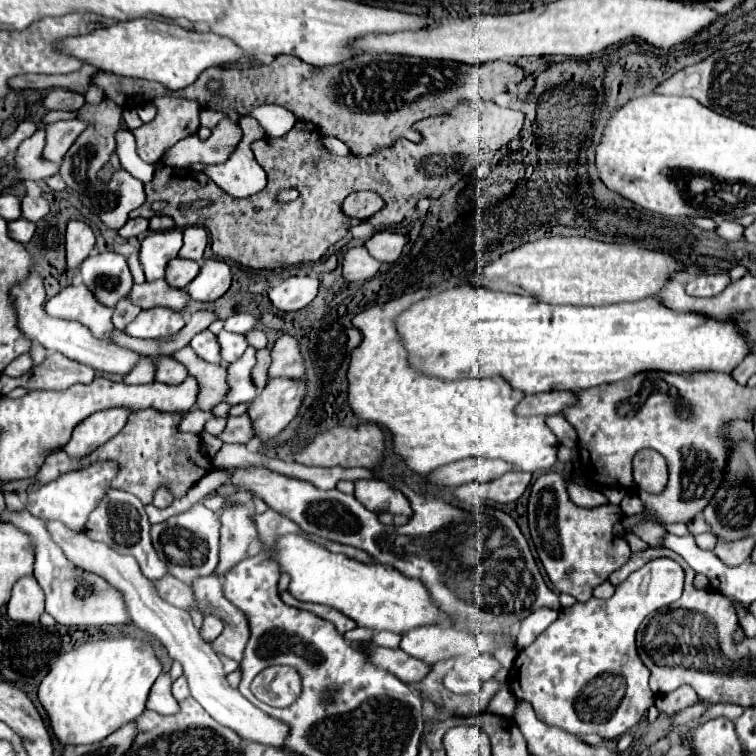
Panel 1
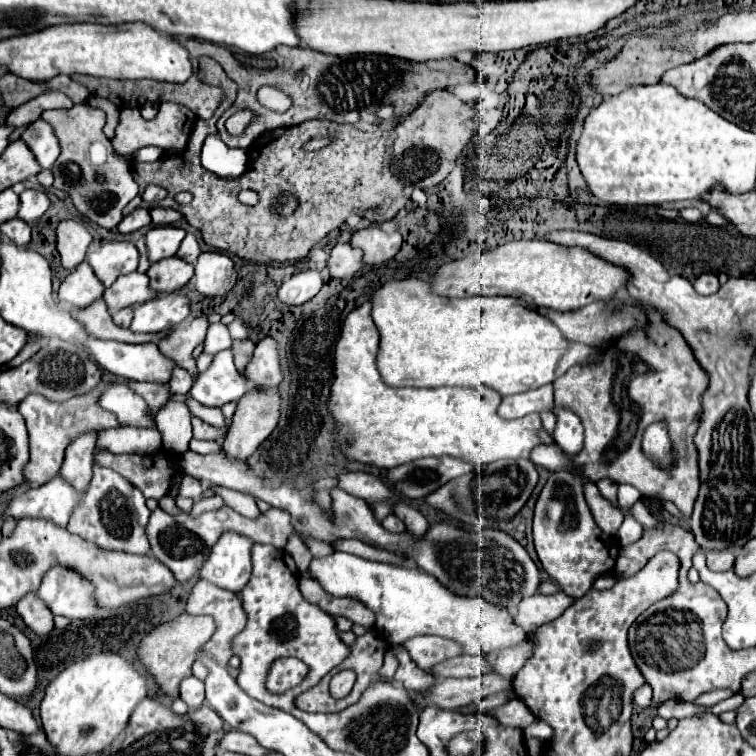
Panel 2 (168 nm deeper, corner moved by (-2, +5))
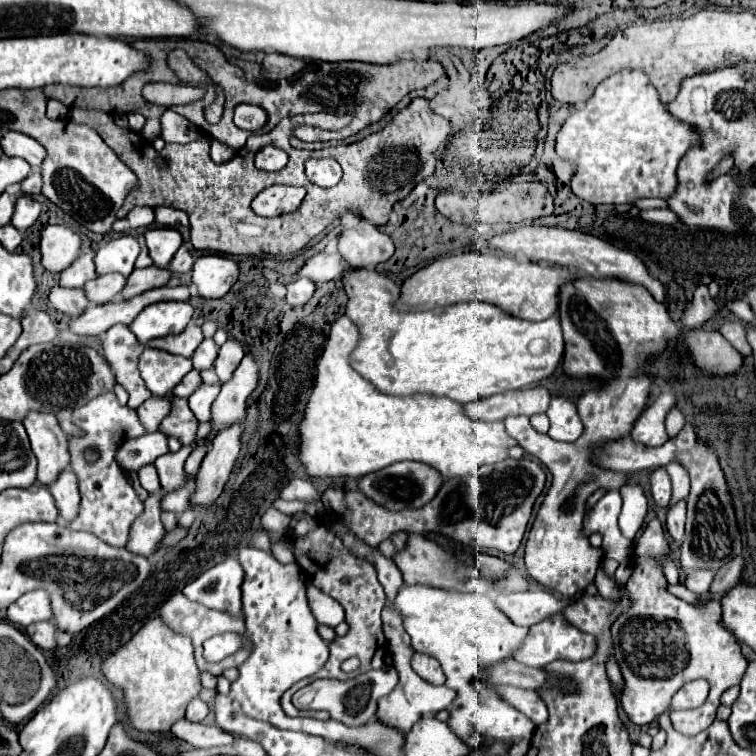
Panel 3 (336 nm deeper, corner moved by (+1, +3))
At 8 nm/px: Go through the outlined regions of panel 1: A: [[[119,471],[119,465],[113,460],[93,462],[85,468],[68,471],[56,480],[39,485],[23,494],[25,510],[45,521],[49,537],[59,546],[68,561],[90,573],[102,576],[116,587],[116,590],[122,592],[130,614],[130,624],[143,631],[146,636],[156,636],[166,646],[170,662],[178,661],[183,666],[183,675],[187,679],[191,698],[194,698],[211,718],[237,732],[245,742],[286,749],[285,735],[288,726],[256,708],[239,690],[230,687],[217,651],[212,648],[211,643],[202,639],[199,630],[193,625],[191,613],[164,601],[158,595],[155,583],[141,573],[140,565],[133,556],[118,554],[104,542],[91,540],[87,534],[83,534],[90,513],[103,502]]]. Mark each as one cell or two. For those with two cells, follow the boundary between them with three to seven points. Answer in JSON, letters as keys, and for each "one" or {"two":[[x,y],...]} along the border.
{"A":{"two":[[45,521],[48,519],[58,519],[71,529],[82,532]]}}

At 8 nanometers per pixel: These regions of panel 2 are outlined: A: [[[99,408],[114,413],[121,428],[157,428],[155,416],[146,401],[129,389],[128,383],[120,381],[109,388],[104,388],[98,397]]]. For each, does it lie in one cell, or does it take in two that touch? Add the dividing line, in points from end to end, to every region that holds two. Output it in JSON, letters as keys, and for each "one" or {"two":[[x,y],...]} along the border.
{"A":"one"}

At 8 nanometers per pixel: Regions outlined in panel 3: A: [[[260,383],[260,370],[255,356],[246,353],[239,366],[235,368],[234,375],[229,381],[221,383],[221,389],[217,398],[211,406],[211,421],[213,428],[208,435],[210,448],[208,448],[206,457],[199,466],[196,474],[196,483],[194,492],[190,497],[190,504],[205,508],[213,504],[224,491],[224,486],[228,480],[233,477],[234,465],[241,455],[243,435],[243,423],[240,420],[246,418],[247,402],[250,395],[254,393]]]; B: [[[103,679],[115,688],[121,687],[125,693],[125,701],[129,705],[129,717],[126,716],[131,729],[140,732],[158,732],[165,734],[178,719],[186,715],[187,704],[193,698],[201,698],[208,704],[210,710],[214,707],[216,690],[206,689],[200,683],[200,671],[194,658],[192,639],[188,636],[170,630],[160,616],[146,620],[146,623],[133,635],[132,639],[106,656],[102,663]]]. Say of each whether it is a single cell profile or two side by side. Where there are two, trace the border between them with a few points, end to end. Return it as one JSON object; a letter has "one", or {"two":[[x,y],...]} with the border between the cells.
{"A":{"two":[[239,421],[236,420],[227,427],[222,428],[210,440]]},"B":"one"}

